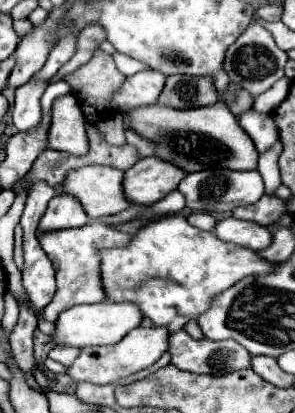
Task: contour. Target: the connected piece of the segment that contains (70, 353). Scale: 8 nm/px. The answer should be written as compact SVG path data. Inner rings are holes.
M58 345L50 351L50 359L62 363L64 367L72 365L72 361L76 359L76 353L80 353L76 347L68 347L68 345Z

